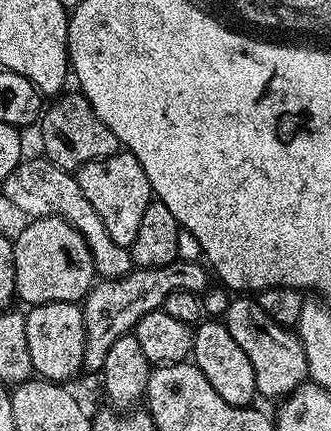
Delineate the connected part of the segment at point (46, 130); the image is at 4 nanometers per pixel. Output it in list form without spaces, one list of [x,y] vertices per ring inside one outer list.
[[[62,93],[52,100],[53,103],[44,108],[39,120],[41,127],[41,143],[45,146],[44,158],[52,161],[59,169],[76,173],[85,163],[96,159],[105,159],[119,149],[115,133],[95,117],[95,109],[87,101],[87,97],[80,93]]]

